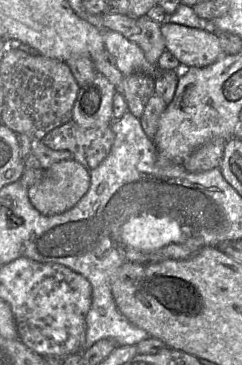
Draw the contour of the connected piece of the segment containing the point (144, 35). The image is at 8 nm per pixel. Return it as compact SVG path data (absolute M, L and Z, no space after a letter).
M145 16L138 18L136 25L138 32L128 39L140 46L148 62L156 66L162 53L166 51L165 41L160 31L161 24Z

